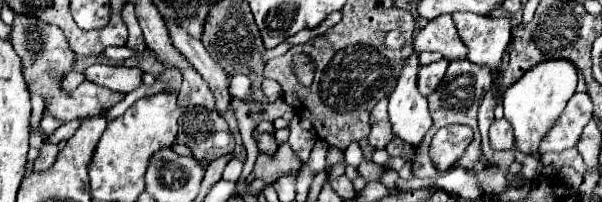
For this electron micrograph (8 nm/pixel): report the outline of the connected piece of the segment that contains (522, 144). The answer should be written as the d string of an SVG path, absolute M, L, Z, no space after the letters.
M550 60L532 66L518 82L514 82L504 92L504 118L512 124L516 136L516 148L524 154L530 154L538 148L540 138L550 130L556 118L562 114L568 98L576 92L578 70L574 70L572 62L566 60Z

